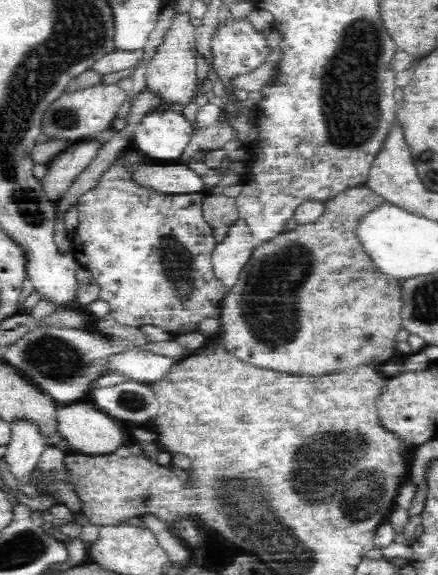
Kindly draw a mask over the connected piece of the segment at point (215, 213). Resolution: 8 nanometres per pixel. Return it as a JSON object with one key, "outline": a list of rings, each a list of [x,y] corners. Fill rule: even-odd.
{"outline":[[[207,193],[207,197],[203,202],[203,216],[213,227],[213,235],[216,236],[217,243],[221,242],[231,223],[240,217],[236,199],[223,194],[213,195]]]}

